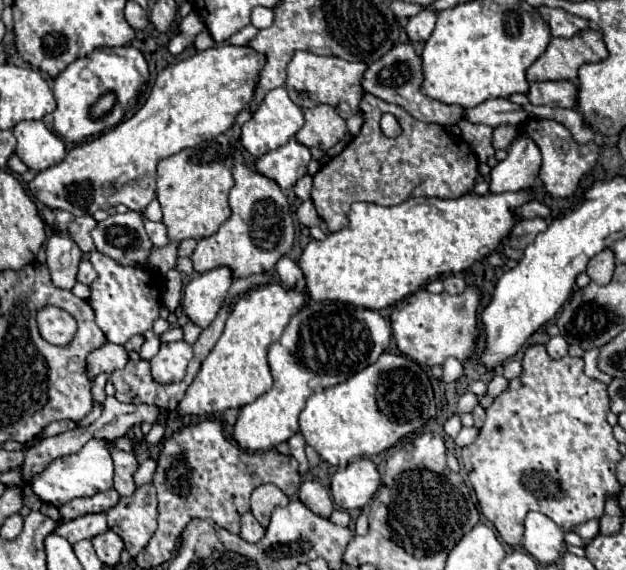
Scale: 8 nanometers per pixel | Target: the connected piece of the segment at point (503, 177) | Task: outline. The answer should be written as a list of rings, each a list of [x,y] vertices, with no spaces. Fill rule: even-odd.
[[[517,138],[505,160],[491,170],[491,192],[517,192],[533,186],[537,170],[541,168],[541,150],[529,142],[529,138]]]

